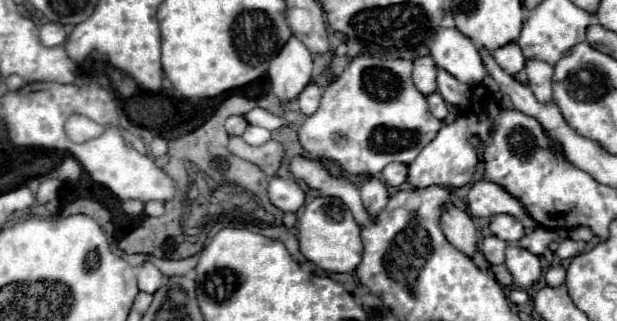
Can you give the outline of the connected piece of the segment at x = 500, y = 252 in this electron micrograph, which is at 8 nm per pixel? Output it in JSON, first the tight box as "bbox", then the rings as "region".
{"bbox":[482,237,508,265],"region":[[[486,237],[482,243],[482,253],[488,259],[490,265],[502,265],[504,263],[504,251],[506,251],[508,243],[504,243],[498,237]]]}

